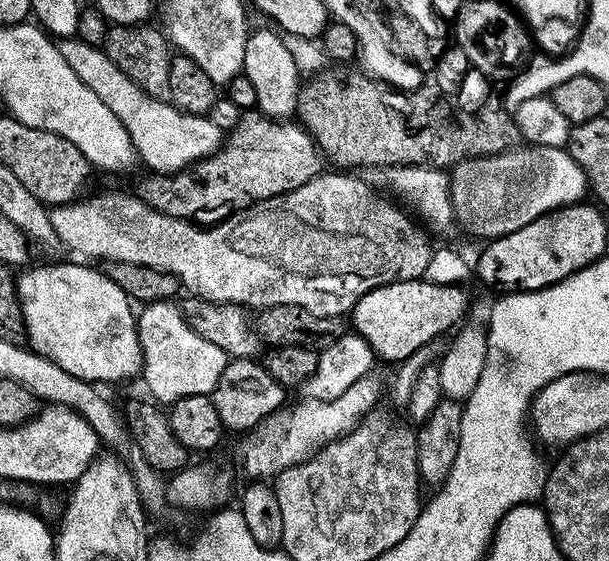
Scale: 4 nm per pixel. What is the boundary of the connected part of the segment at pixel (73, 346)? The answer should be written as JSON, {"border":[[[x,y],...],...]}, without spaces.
{"border":[[[59,262],[28,266],[28,271],[18,276],[19,304],[23,307],[26,338],[31,338],[30,349],[55,362],[73,377],[94,385],[115,383],[134,375],[136,378],[143,370],[143,349],[139,344],[137,315],[134,310],[131,312],[133,303],[127,292],[122,291],[102,270],[94,271],[83,263]]]}

